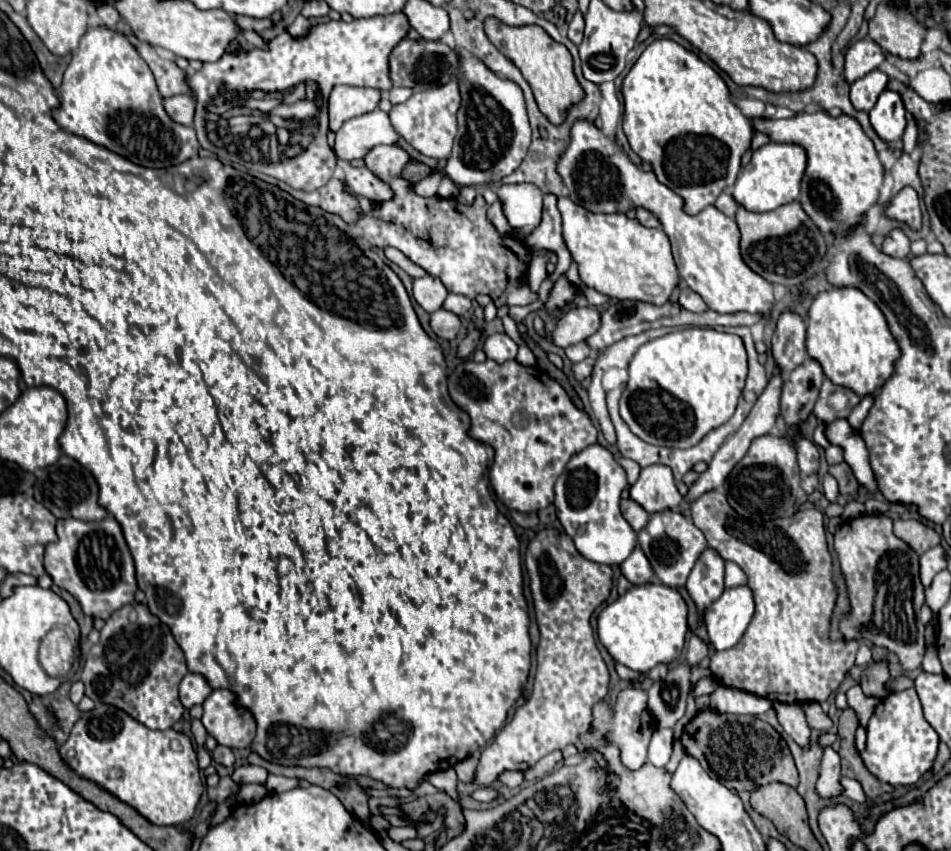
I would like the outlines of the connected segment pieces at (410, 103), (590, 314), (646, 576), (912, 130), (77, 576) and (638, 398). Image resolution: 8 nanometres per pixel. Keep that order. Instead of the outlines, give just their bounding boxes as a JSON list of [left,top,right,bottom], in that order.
[[390,82,460,158],[552,308,600,348],[620,548,654,584],[903,118,918,154],[44,516,136,618],[620,328,748,448]]

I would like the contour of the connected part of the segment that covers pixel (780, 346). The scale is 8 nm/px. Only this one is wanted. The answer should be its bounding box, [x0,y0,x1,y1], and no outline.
[772,312,808,376]

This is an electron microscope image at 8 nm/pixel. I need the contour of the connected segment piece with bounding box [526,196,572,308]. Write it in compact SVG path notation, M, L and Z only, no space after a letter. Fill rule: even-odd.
M544 196L544 210L542 210L542 220L538 224L538 228L526 238L526 246L528 248L548 248L552 252L556 252L558 262L556 262L556 272L552 276L548 276L542 286L540 286L540 298L534 304L536 308L540 308L552 288L552 282L564 274L568 270L568 266L572 264L572 256L570 250L564 244L562 238L562 220L560 220L560 212L556 208L556 198L554 196Z

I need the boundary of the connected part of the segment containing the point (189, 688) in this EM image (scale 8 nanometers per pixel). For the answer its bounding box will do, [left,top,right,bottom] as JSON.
[180,674,212,708]

